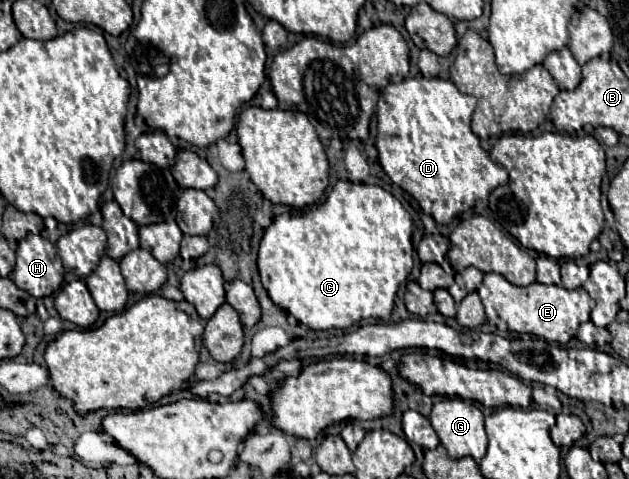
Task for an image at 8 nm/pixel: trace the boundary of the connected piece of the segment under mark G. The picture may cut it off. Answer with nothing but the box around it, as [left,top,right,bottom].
[429,399,488,463]

